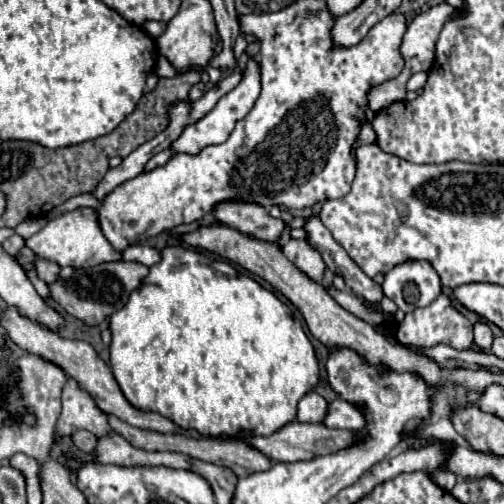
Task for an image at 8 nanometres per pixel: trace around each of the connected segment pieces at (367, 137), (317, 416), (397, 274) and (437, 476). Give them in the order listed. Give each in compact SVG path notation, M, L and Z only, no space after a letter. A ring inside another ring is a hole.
M368 106L364 108L364 113L367 118L367 122L362 126L361 131L353 144L352 148L352 157L356 161L355 151L362 144L371 144L375 141L376 135L374 130L372 129L372 119L375 115L373 111L369 109Z
M310 391L306 393L300 403L298 403L298 421L306 421L306 423L322 423L324 417L328 413L328 403L322 395Z
M408 261L396 265L382 283L384 295L392 299L400 311L410 313L418 307L426 307L442 293L436 271L424 261ZM408 289L408 295L406 291Z
M438 471L438 473L432 473L432 481L434 481L436 485L440 485L442 489L452 491L454 485L458 483L458 477L456 477L454 473L450 473L450 471Z

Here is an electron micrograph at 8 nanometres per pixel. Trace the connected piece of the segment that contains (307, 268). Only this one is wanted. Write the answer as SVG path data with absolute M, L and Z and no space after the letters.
M290 239L282 245L284 255L292 265L296 265L302 273L306 273L312 281L320 281L324 277L326 265L318 251L314 251L304 239Z

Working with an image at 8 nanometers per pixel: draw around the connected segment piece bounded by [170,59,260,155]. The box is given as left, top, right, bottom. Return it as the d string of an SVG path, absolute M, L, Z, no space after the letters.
M250 59L248 65L246 65L246 71L244 71L244 79L240 81L240 85L238 85L236 89L232 89L228 95L224 95L224 97L214 105L214 109L212 109L210 113L206 113L206 115L204 115L202 119L198 119L196 123L188 125L188 127L182 131L182 135L172 141L170 149L172 149L174 153L198 155L198 153L200 153L204 147L208 147L208 145L220 145L220 143L224 143L224 141L228 139L228 135L232 133L236 121L238 121L238 119L244 119L244 117L248 115L248 111L252 109L252 105L254 105L254 101L258 99L258 95L260 95L260 67L258 67L258 63L256 63L254 59Z

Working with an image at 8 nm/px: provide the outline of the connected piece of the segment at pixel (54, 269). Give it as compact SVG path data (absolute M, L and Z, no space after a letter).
M36 255L34 257L34 269L46 285L52 285L60 279L60 265L54 263L54 261L48 261L48 259L42 259L42 257Z

